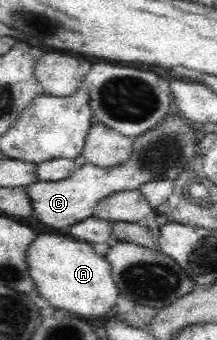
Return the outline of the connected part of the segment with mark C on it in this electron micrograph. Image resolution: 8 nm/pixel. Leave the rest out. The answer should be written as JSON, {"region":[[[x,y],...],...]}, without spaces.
{"region":[[[172,112],[162,117],[152,128],[135,136],[126,160],[113,167],[102,167],[84,163],[77,167],[72,176],[57,181],[36,181],[26,187],[35,217],[54,228],[70,228],[86,218],[93,217],[94,207],[107,196],[117,192],[139,190],[144,184],[154,180],[178,180],[194,158],[200,156],[200,139],[196,136],[194,124],[188,124],[180,112]]]}

